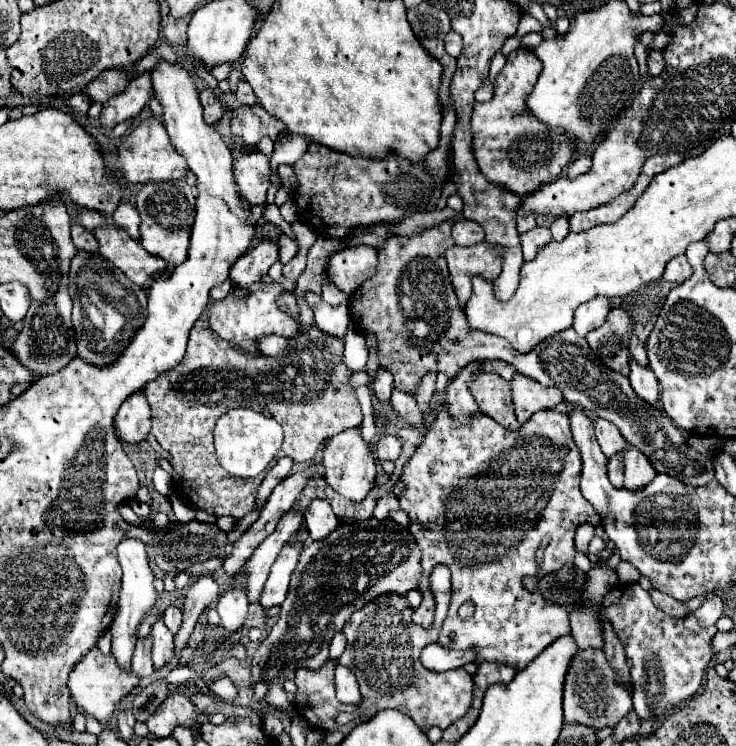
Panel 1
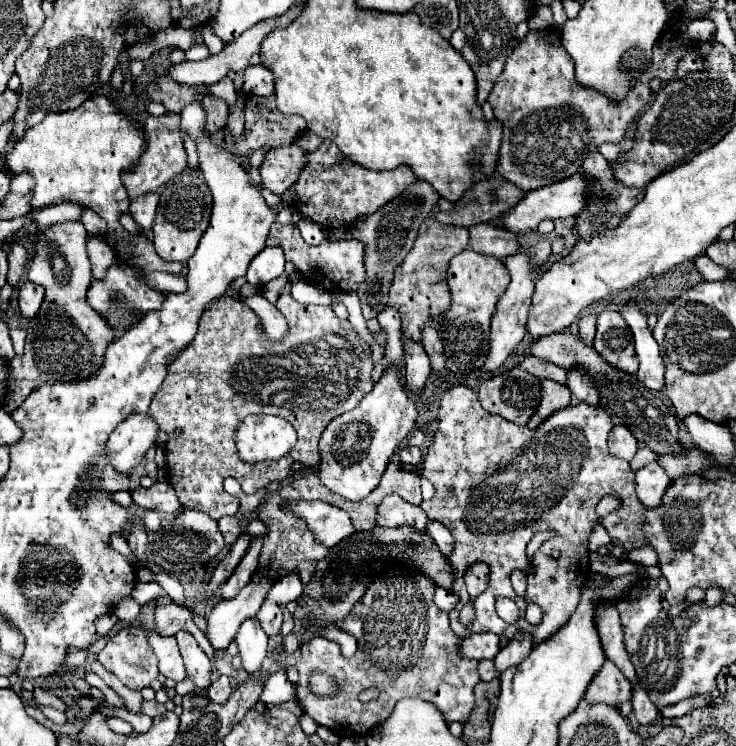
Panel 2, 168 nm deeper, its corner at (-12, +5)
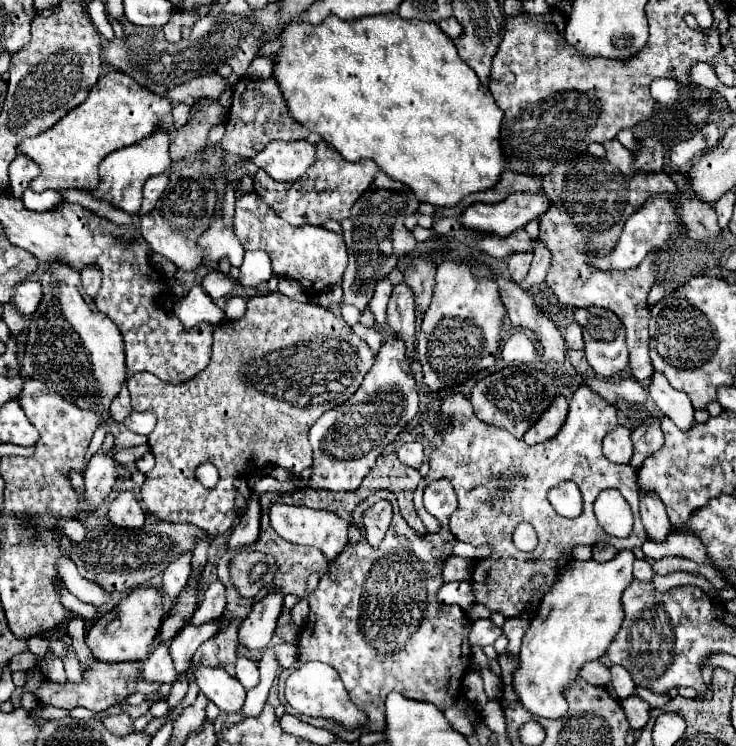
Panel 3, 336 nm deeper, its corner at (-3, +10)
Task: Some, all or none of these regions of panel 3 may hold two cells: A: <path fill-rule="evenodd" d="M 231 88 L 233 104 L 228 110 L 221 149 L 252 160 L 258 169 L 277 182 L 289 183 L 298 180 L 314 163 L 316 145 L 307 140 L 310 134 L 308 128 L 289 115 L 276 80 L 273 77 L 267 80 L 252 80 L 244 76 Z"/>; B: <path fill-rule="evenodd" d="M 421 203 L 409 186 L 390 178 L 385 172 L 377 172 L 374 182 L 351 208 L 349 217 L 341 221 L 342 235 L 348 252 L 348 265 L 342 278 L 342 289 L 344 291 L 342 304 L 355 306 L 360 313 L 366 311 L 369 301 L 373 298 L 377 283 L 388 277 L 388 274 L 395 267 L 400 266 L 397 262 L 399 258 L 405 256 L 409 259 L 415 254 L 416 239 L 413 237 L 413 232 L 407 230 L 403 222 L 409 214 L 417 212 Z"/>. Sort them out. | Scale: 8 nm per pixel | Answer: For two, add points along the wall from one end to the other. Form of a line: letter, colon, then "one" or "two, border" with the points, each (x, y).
A: two, border (306, 139), (277, 139), (271, 141), (252, 159)
B: one

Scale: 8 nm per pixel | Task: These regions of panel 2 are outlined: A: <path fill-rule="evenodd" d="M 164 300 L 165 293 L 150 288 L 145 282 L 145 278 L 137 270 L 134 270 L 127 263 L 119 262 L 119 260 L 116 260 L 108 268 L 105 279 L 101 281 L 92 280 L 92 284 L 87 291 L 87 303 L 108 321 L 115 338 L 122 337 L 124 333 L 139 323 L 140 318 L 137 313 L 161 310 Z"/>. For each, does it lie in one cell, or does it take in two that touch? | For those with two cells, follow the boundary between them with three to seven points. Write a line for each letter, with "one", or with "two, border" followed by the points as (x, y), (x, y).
A: one

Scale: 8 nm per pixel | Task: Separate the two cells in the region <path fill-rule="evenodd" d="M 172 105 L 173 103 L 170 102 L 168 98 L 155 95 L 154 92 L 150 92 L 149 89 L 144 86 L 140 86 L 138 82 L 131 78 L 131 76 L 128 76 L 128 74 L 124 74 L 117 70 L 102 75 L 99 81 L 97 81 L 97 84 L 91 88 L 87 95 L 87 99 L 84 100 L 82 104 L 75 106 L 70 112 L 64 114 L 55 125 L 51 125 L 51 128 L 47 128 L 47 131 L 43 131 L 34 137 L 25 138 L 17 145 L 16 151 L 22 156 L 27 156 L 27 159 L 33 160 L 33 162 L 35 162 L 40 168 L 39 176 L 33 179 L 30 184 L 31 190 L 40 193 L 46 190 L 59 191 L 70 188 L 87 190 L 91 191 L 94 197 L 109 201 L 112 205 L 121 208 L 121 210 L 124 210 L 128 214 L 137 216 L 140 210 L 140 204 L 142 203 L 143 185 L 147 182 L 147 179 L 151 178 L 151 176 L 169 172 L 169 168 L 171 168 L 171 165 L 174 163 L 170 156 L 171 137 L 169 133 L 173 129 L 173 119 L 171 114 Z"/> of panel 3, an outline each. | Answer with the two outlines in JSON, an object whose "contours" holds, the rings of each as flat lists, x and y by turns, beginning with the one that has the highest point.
{"contours":[[[117,70,102,75,82,104,64,114,47,131,17,145,16,151,40,168,39,176,30,184,31,190,96,190,100,183,99,165,111,152,137,144,156,129,172,131,172,105,168,98,155,95,128,74]],[[156,129,152,135,137,144,111,152,99,165,100,183,98,188,92,191,94,197,109,201,128,214,137,216,142,203,143,185,147,179,169,172,174,163,170,156,170,144,170,133,166,129]]]}

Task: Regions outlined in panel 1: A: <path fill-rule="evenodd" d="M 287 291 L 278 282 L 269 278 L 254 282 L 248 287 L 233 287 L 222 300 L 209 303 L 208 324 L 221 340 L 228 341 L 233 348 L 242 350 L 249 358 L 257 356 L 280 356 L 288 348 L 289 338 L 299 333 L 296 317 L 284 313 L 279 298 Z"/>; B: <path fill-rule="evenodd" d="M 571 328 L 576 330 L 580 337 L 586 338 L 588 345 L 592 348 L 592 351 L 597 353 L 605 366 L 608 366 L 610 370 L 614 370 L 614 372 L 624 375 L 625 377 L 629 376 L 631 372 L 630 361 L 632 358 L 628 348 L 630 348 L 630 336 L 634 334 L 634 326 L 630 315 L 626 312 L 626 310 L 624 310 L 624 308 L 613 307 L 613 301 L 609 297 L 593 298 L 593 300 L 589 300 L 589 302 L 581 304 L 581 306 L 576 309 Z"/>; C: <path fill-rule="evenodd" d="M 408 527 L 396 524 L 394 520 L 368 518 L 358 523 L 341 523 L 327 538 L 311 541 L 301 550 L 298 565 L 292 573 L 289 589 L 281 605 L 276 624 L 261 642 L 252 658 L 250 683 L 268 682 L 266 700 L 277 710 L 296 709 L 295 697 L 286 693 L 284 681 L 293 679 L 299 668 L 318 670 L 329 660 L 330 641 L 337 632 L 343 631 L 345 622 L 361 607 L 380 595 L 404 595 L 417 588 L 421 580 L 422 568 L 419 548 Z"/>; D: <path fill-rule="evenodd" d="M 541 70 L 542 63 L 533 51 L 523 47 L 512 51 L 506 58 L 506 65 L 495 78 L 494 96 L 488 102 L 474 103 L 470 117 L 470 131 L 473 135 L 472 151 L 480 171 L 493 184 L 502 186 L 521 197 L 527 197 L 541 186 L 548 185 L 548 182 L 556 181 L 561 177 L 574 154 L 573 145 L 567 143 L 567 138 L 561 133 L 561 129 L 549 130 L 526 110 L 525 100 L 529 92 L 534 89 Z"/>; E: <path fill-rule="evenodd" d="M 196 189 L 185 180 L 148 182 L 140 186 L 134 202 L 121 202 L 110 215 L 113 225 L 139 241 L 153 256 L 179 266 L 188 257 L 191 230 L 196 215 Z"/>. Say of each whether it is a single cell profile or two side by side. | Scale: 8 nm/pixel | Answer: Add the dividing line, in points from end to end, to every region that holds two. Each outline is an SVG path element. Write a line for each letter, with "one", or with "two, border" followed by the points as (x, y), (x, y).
A: two, border (288, 339), (276, 334), (264, 335), (256, 343), (261, 354)
B: two, border (613, 307), (604, 318), (604, 321), (598, 327), (592, 329), (585, 337)
C: one
D: one
E: two, border (134, 202), (133, 204), (139, 217), (139, 240)

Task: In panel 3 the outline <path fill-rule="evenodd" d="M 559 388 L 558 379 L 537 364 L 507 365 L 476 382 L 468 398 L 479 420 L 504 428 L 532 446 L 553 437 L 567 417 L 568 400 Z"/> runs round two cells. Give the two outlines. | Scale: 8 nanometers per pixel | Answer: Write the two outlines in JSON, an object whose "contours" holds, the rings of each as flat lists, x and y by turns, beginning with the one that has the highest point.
{"contours":[[[537,364,507,365,506,368,489,373,488,376,476,382,468,398,479,420,504,428,518,439,523,439,524,432,551,404,552,397,559,393,559,388,558,379]],[[556,393,547,409,540,413,539,419,524,432,522,440,528,446,532,446,553,437,565,421,568,409,568,400,562,393]]]}

